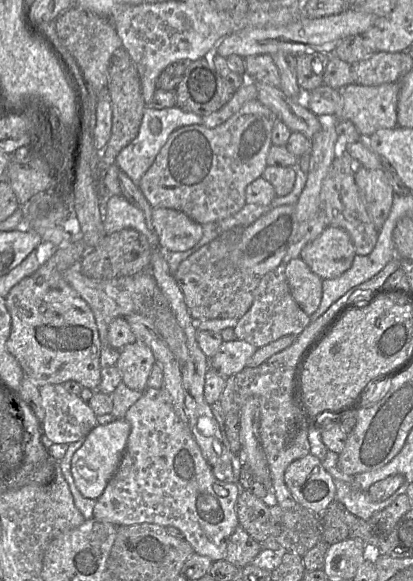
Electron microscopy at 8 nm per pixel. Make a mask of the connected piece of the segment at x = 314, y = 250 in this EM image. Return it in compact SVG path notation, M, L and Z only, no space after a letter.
M327 226L322 233L301 251L300 258L321 279L333 279L347 271L356 255L347 231Z

